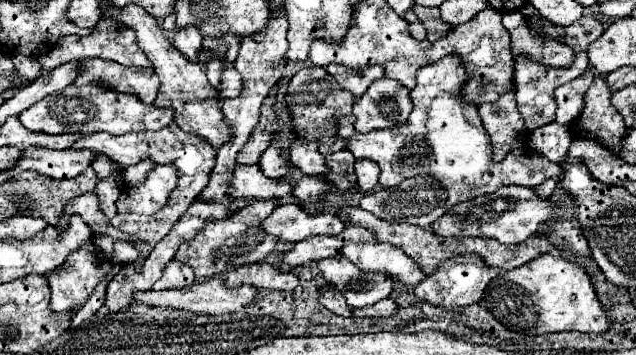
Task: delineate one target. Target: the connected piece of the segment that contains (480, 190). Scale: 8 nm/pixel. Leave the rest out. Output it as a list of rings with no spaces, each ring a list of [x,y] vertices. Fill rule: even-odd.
[[[445,56],[435,64],[423,66],[417,72],[417,86],[411,90],[413,112],[405,124],[359,134],[354,128],[355,117],[350,114],[343,120],[339,118],[339,136],[349,140],[347,150],[351,150],[355,158],[369,158],[379,164],[379,184],[385,188],[419,174],[437,178],[447,190],[447,212],[451,212],[455,204],[491,194],[501,186],[519,184],[535,188],[553,176],[561,176],[563,168],[559,164],[529,150],[523,152],[523,148],[511,151],[501,162],[493,162],[489,134],[481,124],[477,106],[457,98],[461,84],[467,80],[465,76],[465,66],[457,56]]]

